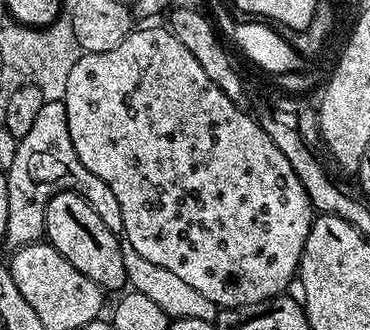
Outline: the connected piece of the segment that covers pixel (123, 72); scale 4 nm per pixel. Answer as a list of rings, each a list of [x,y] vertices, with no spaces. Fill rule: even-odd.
[[[144,25],[141,31],[140,28],[134,29],[121,43],[114,45],[114,49],[106,49],[106,53],[84,53],[77,64],[74,65],[74,69],[71,69],[66,82],[63,103],[66,105],[66,121],[70,125],[70,141],[74,141],[74,153],[78,153],[78,161],[82,161],[82,165],[86,165],[86,169],[90,169],[90,173],[94,173],[94,177],[102,177],[102,181],[106,181],[106,185],[110,185],[110,189],[114,192],[114,198],[118,200],[118,205],[122,208],[123,238],[131,247],[138,249],[138,253],[142,253],[142,257],[146,257],[146,261],[151,261],[153,265],[162,265],[162,269],[170,269],[170,273],[175,273],[181,281],[187,281],[193,289],[198,289],[198,293],[210,297],[210,301],[214,301],[217,308],[220,309],[225,307],[255,307],[257,303],[264,303],[267,299],[275,299],[277,295],[285,294],[289,290],[288,286],[294,283],[297,278],[302,249],[306,245],[306,237],[312,228],[314,210],[307,197],[306,189],[303,188],[302,181],[299,180],[294,169],[286,157],[283,156],[282,151],[278,149],[277,145],[274,145],[267,133],[261,129],[257,120],[251,114],[248,116],[243,111],[245,108],[241,104],[236,103],[230,97],[226,97],[226,93],[222,93],[222,89],[218,89],[218,85],[214,85],[214,81],[210,81],[210,77],[206,77],[206,72],[202,70],[202,65],[198,65],[194,53],[190,53],[190,49],[186,49],[186,45],[182,45],[182,41],[178,41],[178,37],[174,37],[167,26],[148,26],[152,25]]]

